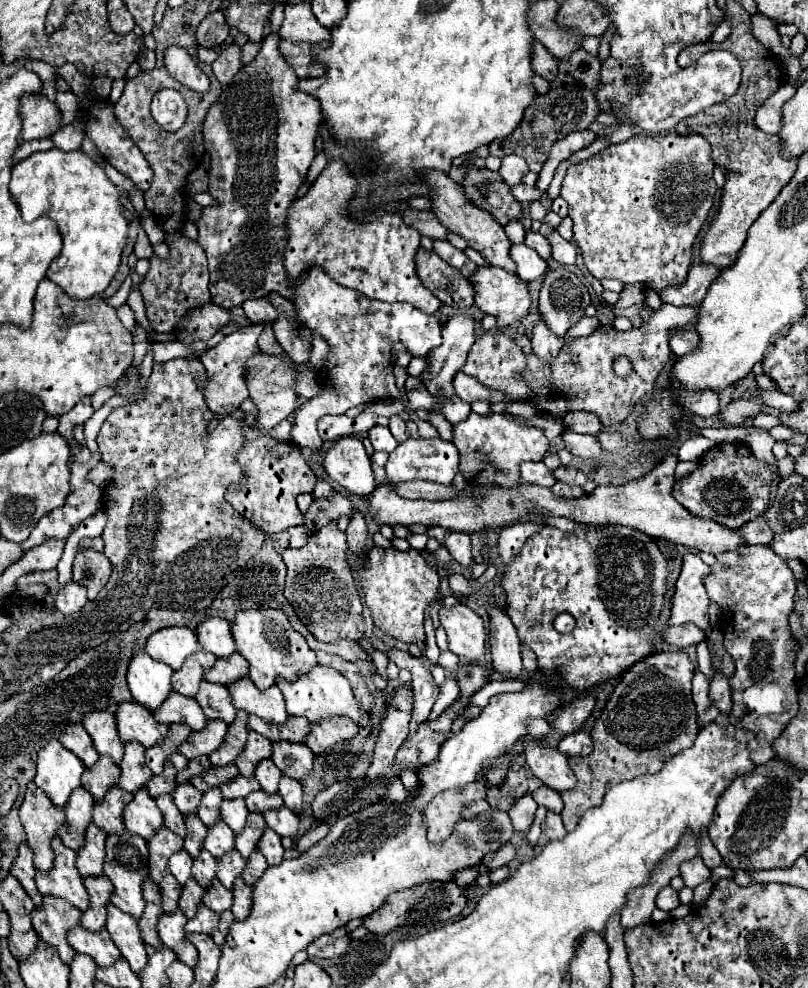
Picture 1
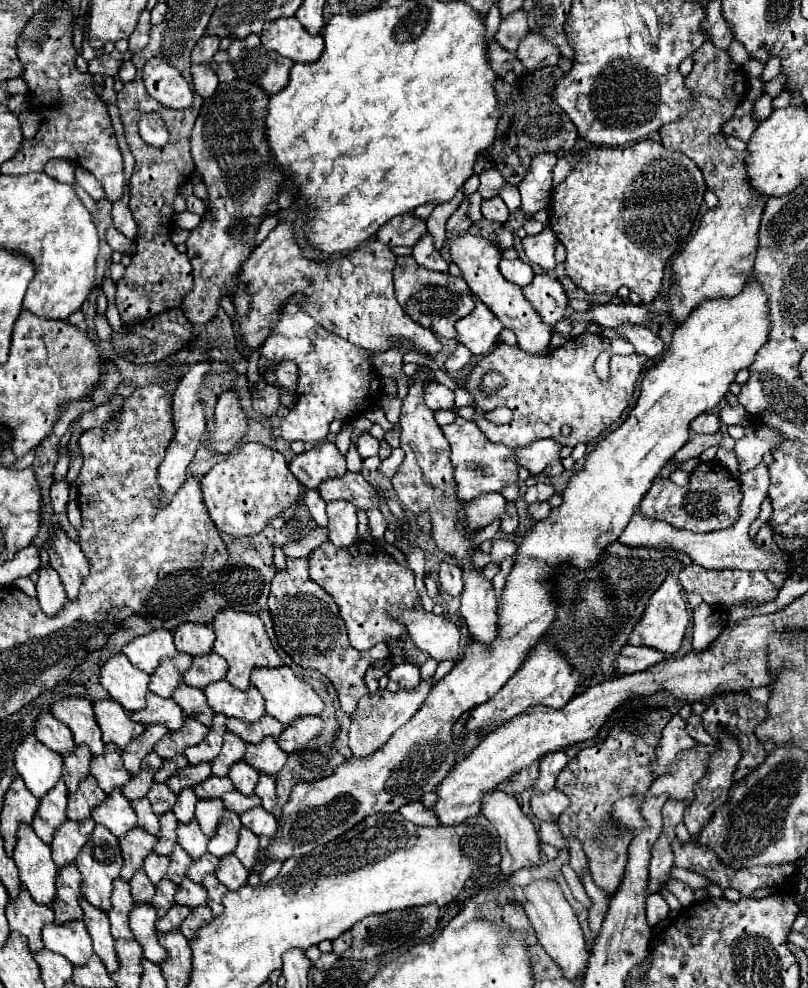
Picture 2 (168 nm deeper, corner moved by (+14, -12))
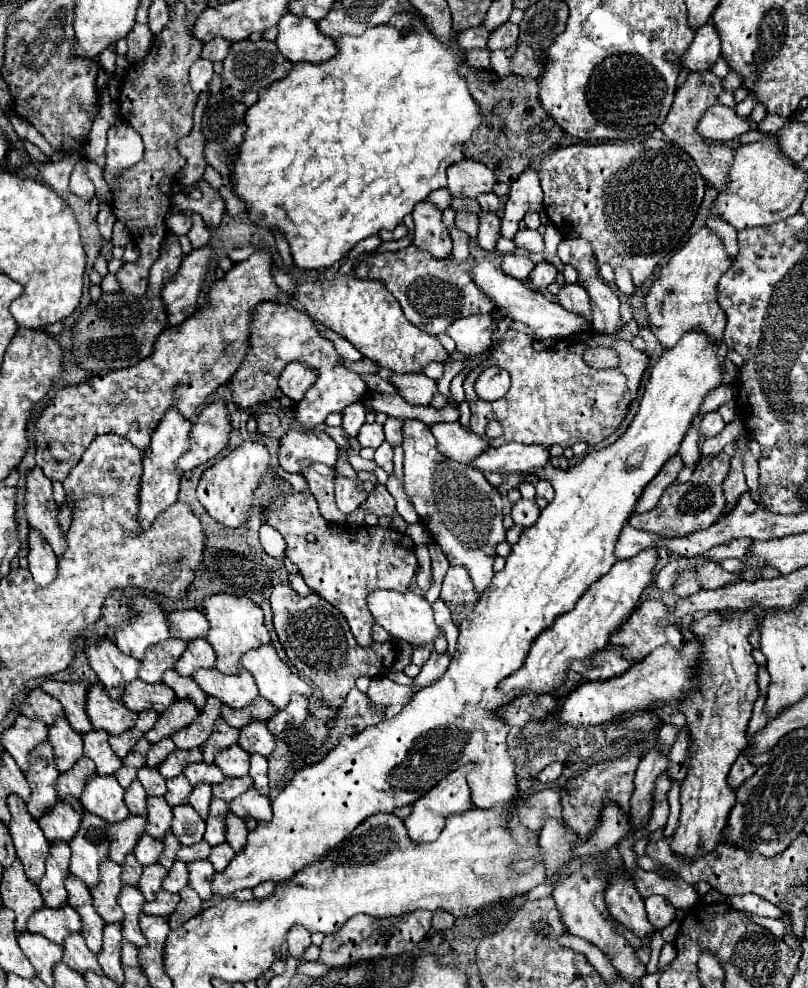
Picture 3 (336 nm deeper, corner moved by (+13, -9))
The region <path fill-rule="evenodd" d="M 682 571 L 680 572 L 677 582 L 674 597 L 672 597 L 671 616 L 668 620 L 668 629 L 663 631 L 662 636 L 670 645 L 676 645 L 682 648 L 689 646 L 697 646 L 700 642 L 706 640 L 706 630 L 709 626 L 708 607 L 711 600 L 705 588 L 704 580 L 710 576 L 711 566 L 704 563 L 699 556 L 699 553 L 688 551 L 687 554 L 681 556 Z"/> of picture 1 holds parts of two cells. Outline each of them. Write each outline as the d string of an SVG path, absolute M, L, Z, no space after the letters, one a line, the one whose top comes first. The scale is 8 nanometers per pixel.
M688 551L687 554L681 556L682 571L680 572L677 582L674 597L672 597L671 616L668 620L669 626L691 623L698 626L701 630L706 630L709 626L708 607L711 600L705 588L704 580L710 576L711 566L704 563L699 556L699 553Z
M686 623L669 626L668 629L663 631L662 636L670 645L674 644L682 649L697 646L700 642L705 641L706 634L704 633L698 626Z

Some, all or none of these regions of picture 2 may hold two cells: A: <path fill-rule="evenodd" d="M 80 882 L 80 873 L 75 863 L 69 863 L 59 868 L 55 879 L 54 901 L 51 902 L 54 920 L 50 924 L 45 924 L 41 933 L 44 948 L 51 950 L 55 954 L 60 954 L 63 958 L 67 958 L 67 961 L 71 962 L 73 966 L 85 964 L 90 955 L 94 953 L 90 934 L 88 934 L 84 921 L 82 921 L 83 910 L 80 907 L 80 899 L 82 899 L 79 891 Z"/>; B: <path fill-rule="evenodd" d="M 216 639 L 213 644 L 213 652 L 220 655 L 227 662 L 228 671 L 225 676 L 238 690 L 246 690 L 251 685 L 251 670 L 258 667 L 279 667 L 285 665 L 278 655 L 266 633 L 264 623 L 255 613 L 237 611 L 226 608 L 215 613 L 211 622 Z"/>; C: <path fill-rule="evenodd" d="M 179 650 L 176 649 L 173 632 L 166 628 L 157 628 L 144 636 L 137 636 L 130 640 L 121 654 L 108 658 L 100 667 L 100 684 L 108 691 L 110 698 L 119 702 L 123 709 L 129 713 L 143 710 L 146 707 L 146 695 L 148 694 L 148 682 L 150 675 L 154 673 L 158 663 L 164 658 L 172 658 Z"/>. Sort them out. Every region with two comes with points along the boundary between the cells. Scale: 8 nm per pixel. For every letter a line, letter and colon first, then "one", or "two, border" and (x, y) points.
A: two, border (53, 920), (55, 923), (63, 923), (73, 919), (81, 920)
B: one
C: two, border (122, 653), (136, 667), (149, 675)

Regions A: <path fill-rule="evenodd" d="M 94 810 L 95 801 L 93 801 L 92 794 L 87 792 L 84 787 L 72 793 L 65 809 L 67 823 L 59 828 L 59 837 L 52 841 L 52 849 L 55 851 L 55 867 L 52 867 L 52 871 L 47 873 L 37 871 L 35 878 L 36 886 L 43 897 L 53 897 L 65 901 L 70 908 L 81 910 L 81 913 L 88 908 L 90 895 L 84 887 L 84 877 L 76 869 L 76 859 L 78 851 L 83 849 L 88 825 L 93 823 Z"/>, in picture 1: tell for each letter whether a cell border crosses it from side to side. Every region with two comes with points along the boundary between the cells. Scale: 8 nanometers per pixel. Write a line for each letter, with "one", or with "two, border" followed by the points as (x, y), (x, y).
A: two, border (59, 837), (68, 848), (77, 852)

